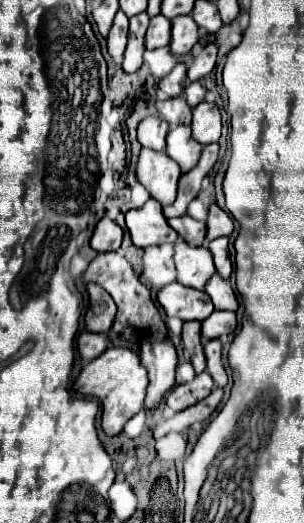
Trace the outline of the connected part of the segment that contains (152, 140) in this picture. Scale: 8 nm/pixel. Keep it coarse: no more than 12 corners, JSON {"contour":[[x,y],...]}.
{"contour":[[146,117],[138,125],[142,147],[164,151],[168,123]]}

